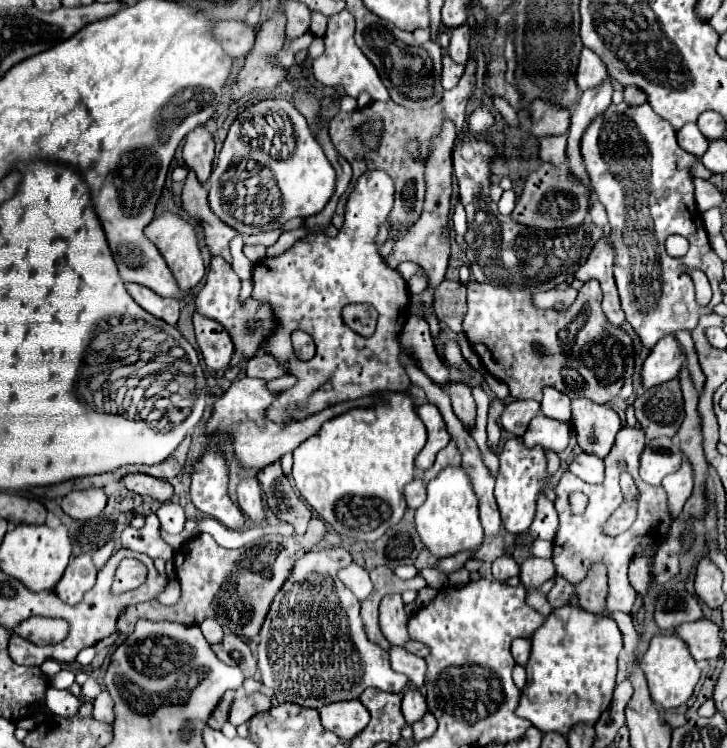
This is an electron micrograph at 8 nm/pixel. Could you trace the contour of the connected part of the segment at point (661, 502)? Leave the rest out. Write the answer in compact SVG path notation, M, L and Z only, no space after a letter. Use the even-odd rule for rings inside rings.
M623 427L617 433L615 445L611 449L611 453L605 457L605 481L601 485L590 485L575 477L573 473L565 471L555 493L555 509L559 513L559 529L557 529L557 537L553 539L553 565L557 569L557 575L565 577L573 587L579 585L589 569L593 567L593 563L603 563L607 567L607 577L609 577L609 593L607 593L607 611L615 613L631 613L633 603L637 599L637 591L631 587L629 579L627 579L627 567L631 563L631 559L635 557L635 549L645 549L645 547L657 547L667 539L669 527L673 523L673 517L669 513L667 507L667 493L663 487L655 487L645 483L639 477L639 457L645 449L645 433L639 427ZM619 461L625 461L625 471L633 475L637 487L639 487L639 499L641 499L641 517L635 519L635 523L621 535L617 537L609 537L603 535L603 523L607 523L607 519L611 517L611 513L621 505L623 501L623 493L619 489ZM571 491L583 491L589 497L589 505L587 511L579 517L575 517L569 511L569 493Z

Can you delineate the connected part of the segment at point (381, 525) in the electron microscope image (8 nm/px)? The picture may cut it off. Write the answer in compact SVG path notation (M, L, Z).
M379 393L385 397L377 407L355 407L323 423L317 435L303 441L293 451L293 479L305 501L329 523L333 531L355 541L377 541L389 527L397 525L407 509L403 487L413 479L415 455L427 441L425 425L419 419L415 405L405 393Z

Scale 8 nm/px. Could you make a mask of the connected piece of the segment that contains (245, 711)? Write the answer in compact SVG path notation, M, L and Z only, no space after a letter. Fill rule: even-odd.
M257 693L257 695L251 695L251 697L245 697L245 695L239 695L235 697L233 705L231 705L231 711L229 711L229 723L233 723L235 727L237 725L243 725L247 723L257 711L267 711L271 707L271 701L265 693Z

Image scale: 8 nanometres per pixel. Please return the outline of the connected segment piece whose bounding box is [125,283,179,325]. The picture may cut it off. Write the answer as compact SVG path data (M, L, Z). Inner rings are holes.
M125 283L125 289L133 297L133 301L137 305L141 305L153 317L163 319L169 325L177 323L177 319L179 319L179 301L177 299L161 297L155 291L151 291L143 285L137 285L137 283Z

